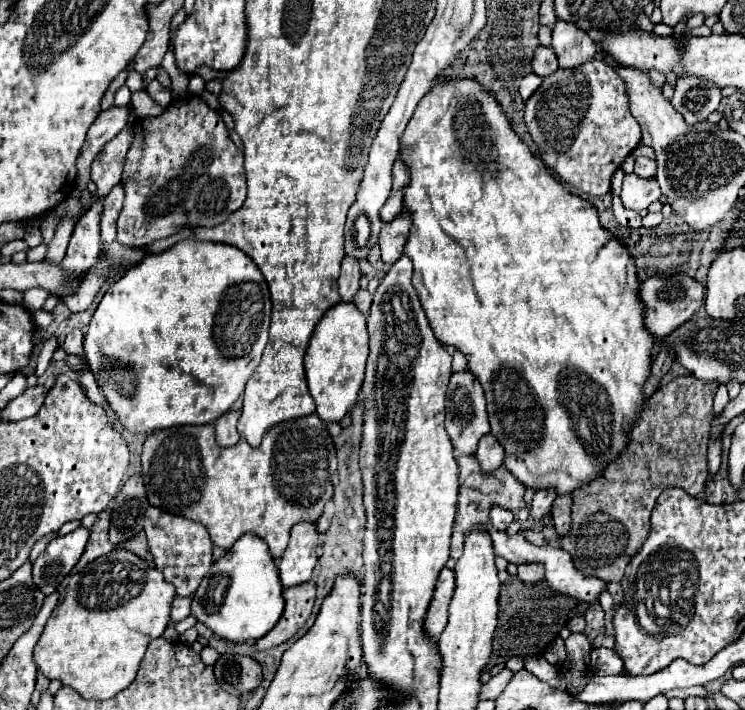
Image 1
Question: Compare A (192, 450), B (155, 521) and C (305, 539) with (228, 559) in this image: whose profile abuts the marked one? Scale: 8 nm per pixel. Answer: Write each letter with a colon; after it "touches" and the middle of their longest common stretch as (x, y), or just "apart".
A: touches (259, 537)
B: touches (203, 577)
C: touches (278, 574)

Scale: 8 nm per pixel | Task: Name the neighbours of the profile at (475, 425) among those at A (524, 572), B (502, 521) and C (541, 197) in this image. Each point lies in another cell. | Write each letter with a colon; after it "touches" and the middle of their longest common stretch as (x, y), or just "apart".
A: apart
B: apart
C: touches (484, 398)

